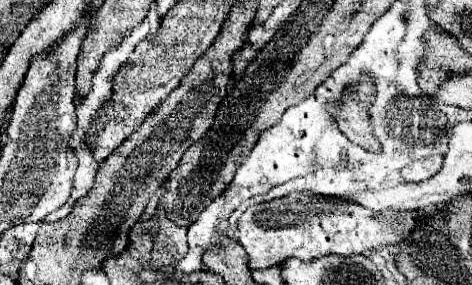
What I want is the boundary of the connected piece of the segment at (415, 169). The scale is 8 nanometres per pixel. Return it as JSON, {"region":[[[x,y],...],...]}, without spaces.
{"region":[[[430,156],[430,158],[408,164],[400,174],[402,174],[404,182],[418,182],[418,180],[430,178],[432,172],[436,174],[440,170],[440,166],[442,166],[442,156]]]}

